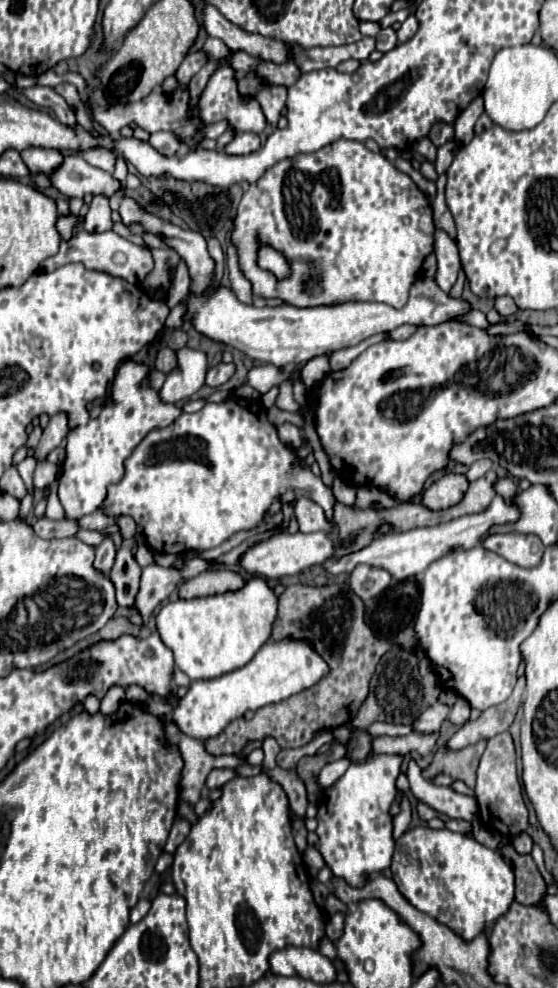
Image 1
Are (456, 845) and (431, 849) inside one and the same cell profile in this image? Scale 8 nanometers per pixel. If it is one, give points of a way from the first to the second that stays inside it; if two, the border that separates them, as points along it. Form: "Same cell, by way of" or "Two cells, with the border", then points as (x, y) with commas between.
Same cell, by way of (433, 840)

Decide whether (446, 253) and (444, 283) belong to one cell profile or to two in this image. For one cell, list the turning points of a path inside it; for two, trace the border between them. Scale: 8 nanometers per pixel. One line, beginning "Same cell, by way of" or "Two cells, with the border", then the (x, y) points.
Same cell, by way of (442, 268)

